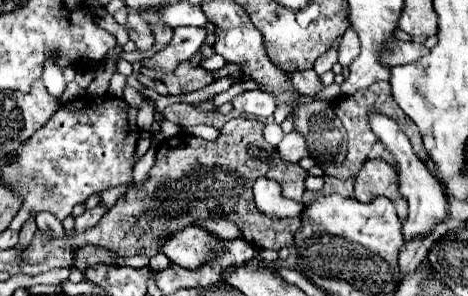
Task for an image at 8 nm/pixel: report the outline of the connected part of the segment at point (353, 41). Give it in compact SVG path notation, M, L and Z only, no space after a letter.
M349 28L343 34L337 52L339 52L339 64L341 66L349 66L349 62L359 54L359 38L357 38L357 34L355 34L353 28Z

